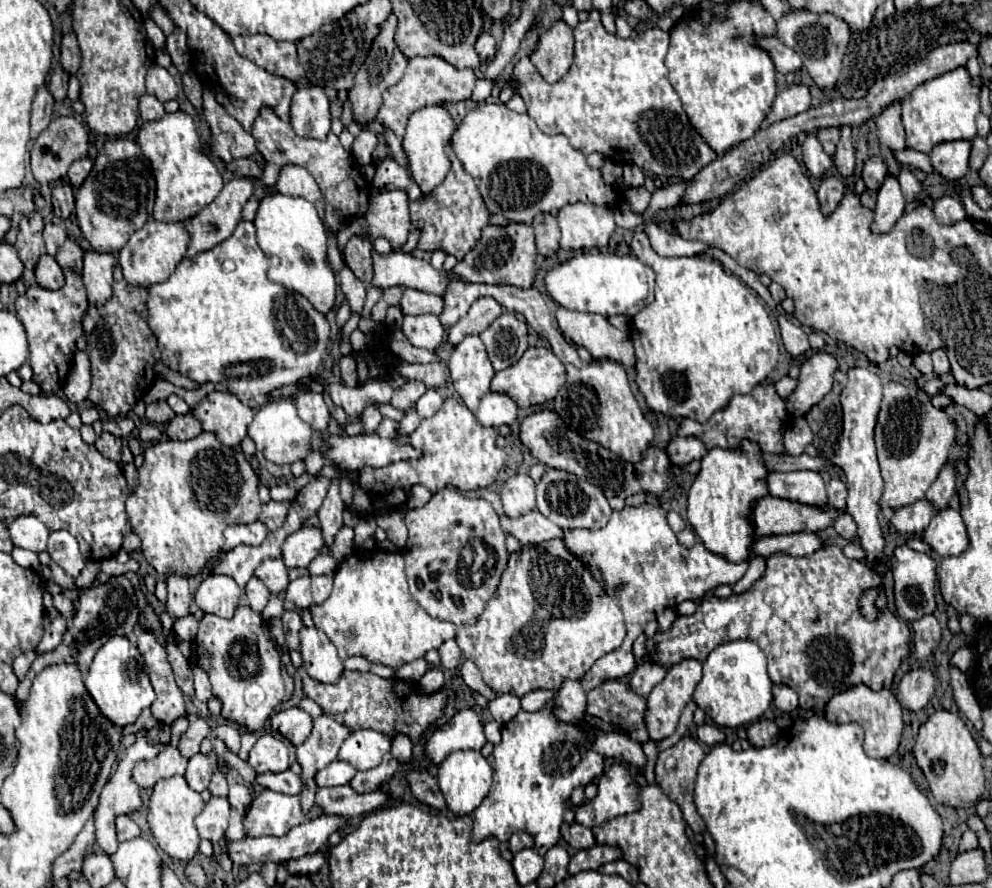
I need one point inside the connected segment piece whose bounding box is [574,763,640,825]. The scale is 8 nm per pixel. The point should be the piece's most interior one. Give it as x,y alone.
617,793

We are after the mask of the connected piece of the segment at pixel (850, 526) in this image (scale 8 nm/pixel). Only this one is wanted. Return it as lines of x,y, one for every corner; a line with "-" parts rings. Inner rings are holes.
842,513
836,521
834,521
834,529
838,531
838,535
840,537
844,537
844,539
854,539
856,537
856,533
858,533
858,525
854,523
854,519
848,515
848,513

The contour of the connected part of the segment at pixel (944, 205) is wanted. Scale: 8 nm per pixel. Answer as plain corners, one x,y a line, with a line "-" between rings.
940,197
934,201
934,217
940,225
954,225
958,221
968,219
968,213
964,209
964,205
960,201
956,201
954,197

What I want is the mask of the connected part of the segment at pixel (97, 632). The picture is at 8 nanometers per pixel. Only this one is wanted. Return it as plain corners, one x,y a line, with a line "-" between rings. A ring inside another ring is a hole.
112,577
108,583
98,583
98,585
92,585
88,589
82,589
80,597
78,597
78,603
74,605
74,617
68,623
68,629
66,629
66,635
64,635
62,643
54,651
40,653
34,659
28,675
18,685
16,699
24,701
28,697
28,691
30,691
30,685
32,685
32,677
36,677
48,665
70,663
70,665
76,665
80,673
88,671
88,667
90,667
90,663
94,659
94,653
112,635
116,635
116,633
118,635
130,635
134,631
136,623
138,623
138,603
136,603
134,589
132,589
132,585
130,585
130,581
126,577

